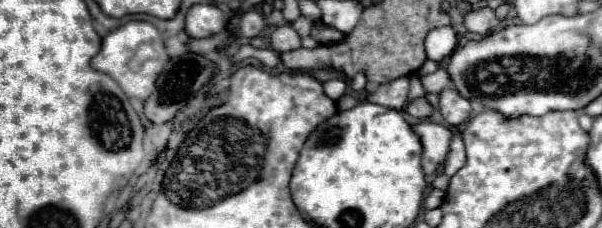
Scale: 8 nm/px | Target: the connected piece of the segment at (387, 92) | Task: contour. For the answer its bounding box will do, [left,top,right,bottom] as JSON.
[366,76,408,110]

